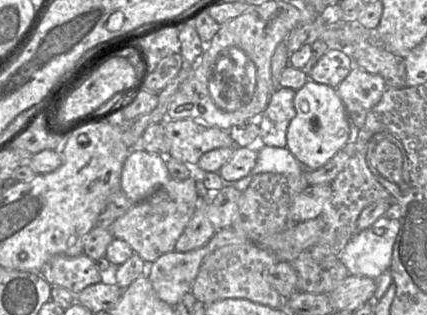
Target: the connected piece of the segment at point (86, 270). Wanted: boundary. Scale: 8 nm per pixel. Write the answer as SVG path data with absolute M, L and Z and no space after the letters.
M85 254L77 257L55 255L41 268L39 274L51 286L66 288L74 296L86 287L101 282L95 260Z

